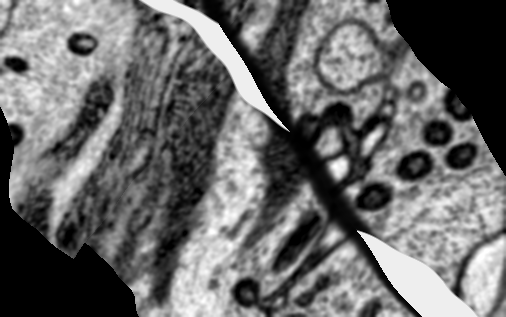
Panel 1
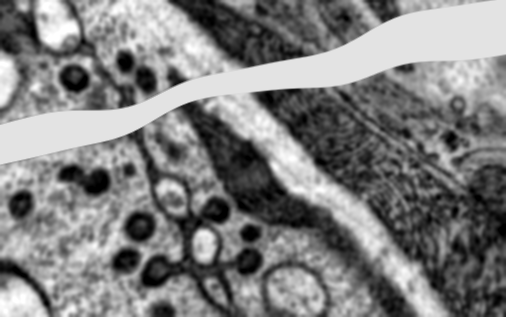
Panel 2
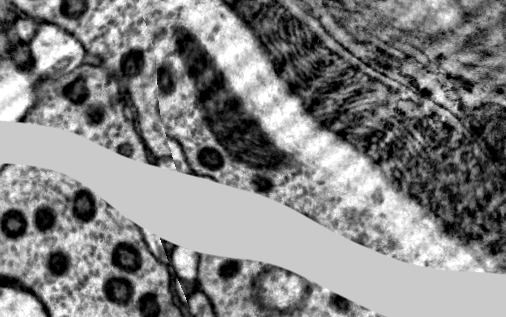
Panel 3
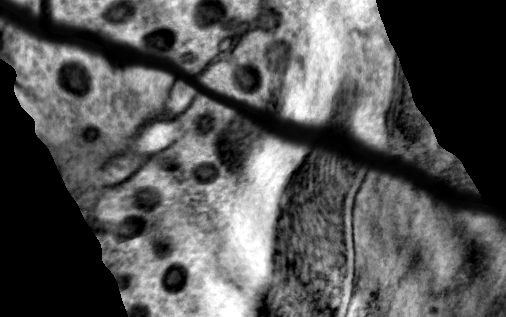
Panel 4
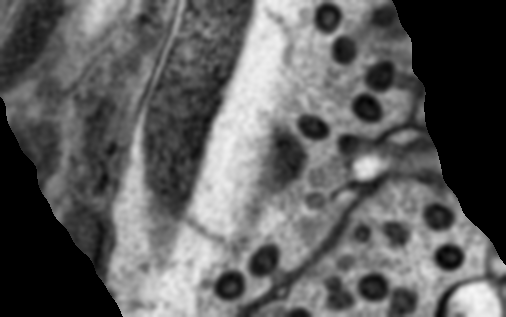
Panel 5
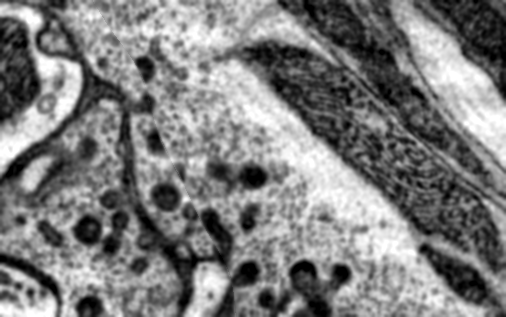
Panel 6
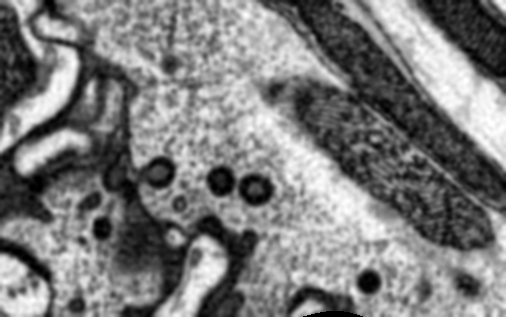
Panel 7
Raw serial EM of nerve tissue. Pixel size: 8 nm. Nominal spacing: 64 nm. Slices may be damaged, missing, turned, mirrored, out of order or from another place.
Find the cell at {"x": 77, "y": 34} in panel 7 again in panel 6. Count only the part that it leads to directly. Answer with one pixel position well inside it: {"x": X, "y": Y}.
{"x": 56, "y": 41}

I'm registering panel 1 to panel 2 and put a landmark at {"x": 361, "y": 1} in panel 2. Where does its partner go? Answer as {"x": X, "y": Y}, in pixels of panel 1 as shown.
{"x": 96, "y": 137}

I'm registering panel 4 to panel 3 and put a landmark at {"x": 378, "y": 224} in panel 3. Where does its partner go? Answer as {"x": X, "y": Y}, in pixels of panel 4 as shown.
{"x": 209, "y": 290}

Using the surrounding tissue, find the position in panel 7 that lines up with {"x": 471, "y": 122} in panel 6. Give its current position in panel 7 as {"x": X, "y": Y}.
{"x": 484, "y": 136}

